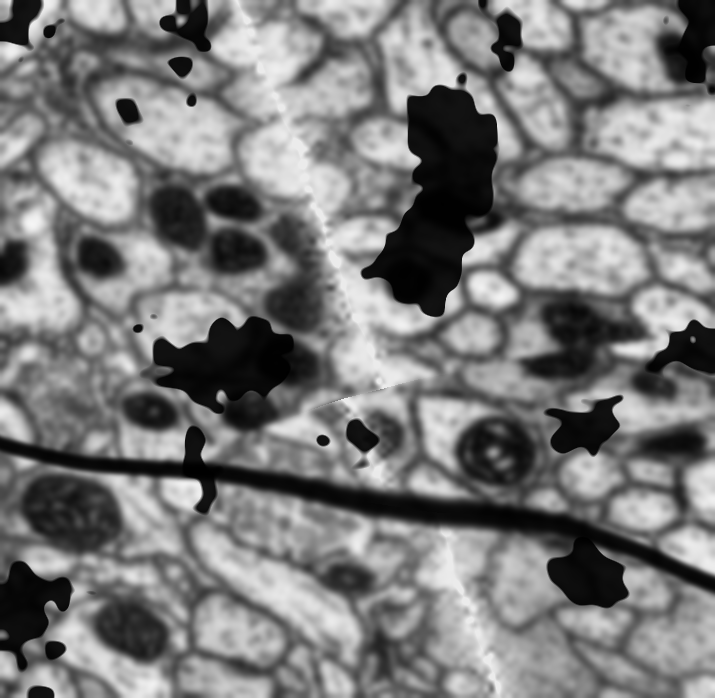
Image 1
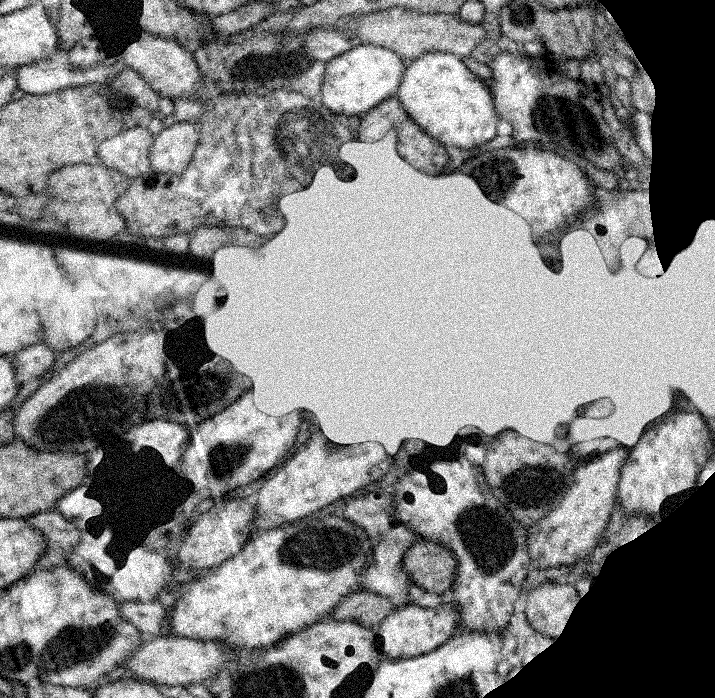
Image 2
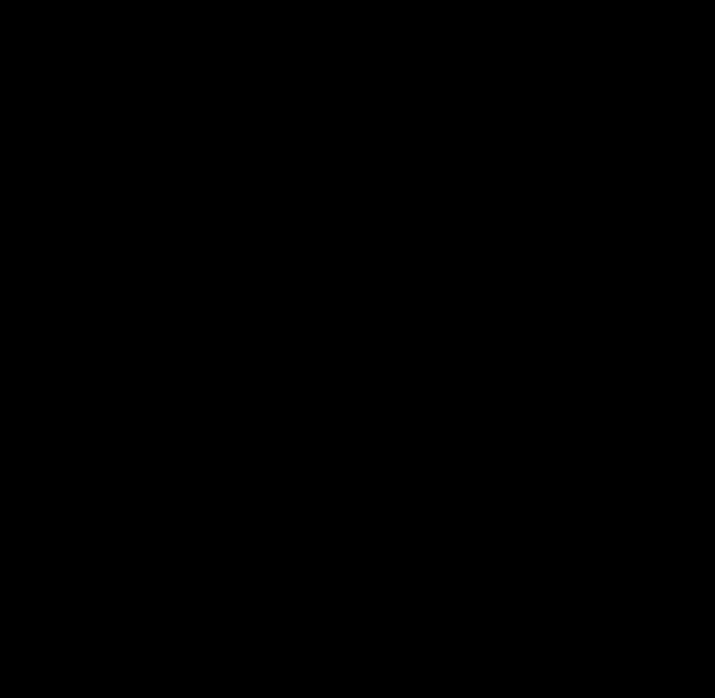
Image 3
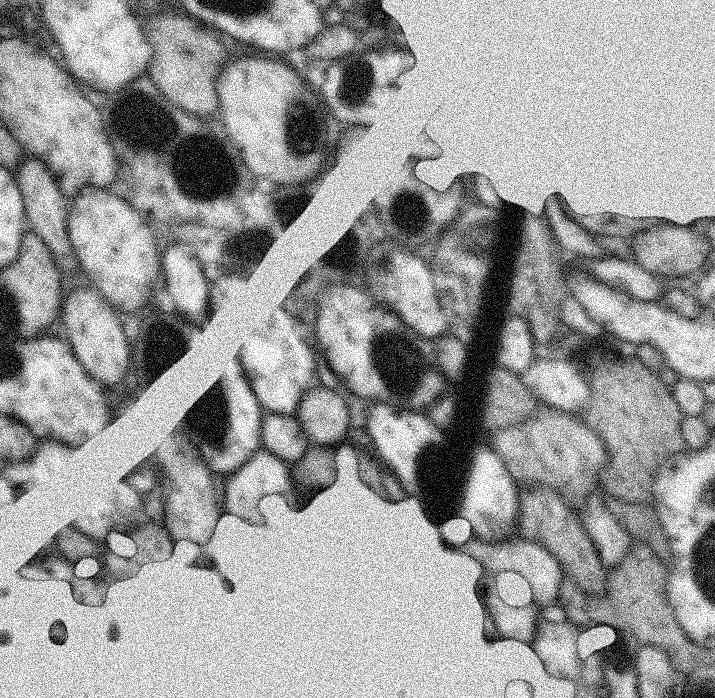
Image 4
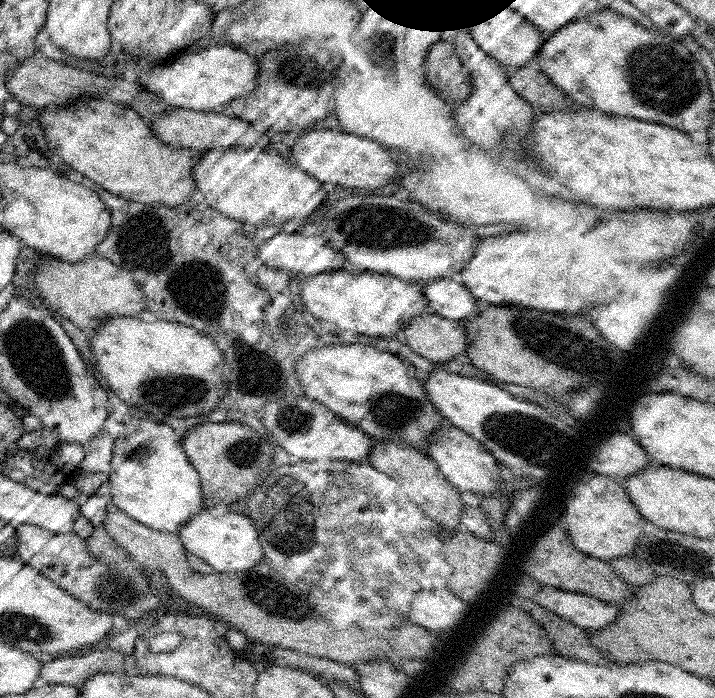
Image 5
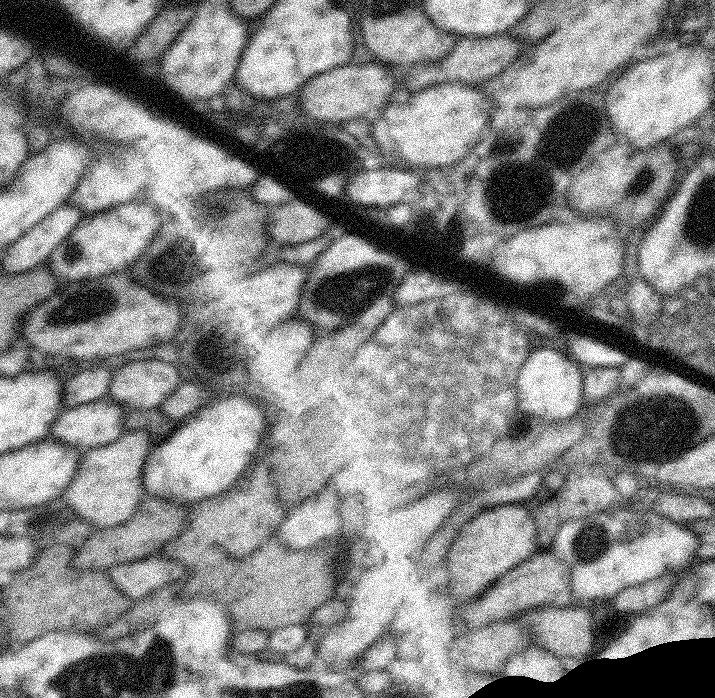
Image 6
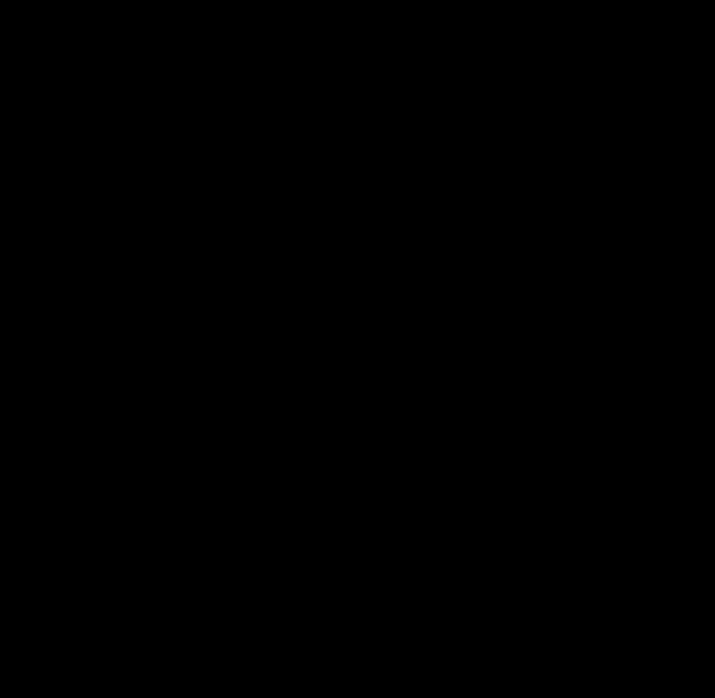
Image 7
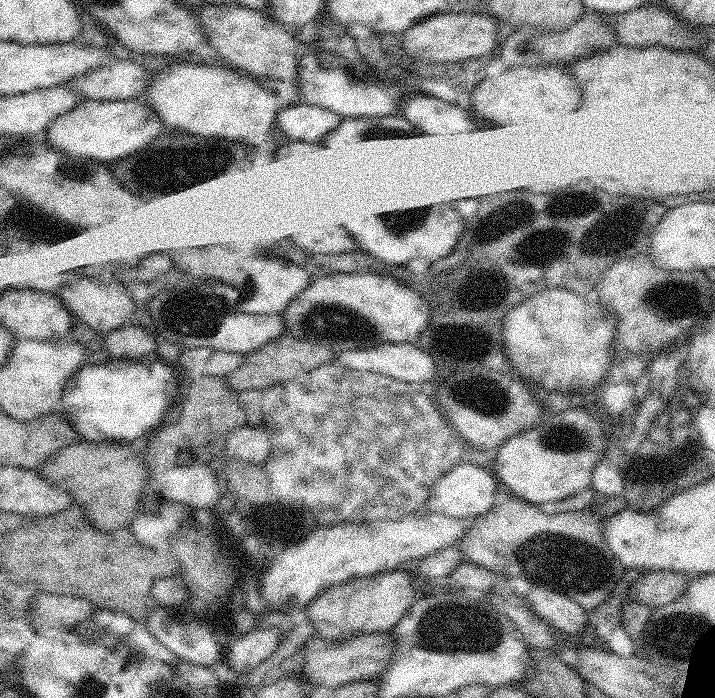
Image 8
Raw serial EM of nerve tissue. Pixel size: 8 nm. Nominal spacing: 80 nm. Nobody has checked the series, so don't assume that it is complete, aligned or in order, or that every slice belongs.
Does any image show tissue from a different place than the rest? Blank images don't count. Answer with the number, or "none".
none

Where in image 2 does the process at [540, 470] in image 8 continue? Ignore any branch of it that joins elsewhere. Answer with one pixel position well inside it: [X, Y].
[438, 91]

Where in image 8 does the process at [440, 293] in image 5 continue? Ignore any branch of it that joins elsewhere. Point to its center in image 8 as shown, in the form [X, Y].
[306, 123]

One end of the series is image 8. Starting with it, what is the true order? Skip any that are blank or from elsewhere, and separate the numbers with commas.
8, 1, 6, 4, 5, 2

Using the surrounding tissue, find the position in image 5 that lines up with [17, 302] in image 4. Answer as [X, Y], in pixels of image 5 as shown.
[304, 90]

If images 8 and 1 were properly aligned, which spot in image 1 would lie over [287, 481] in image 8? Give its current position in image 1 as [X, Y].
[358, 542]

